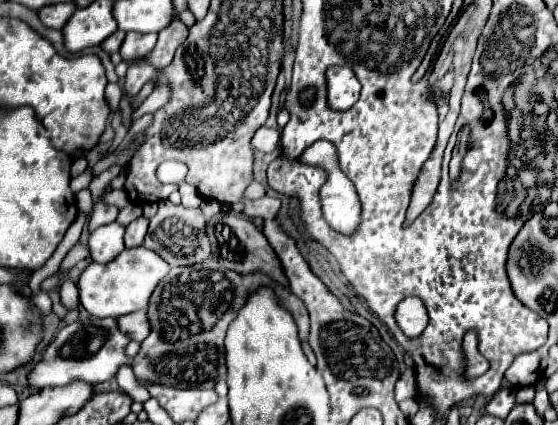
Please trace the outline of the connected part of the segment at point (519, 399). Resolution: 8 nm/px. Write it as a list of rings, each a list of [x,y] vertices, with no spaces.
[[[533,385],[520,387],[516,392],[515,402],[517,405],[532,403],[535,397],[535,387]]]

